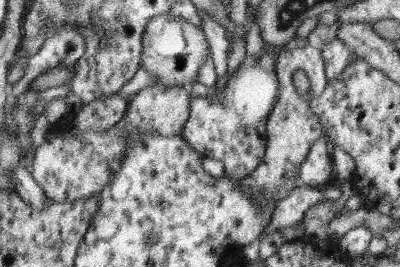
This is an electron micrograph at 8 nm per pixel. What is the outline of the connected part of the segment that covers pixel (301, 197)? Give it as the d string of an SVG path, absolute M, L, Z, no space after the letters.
M341 182L325 190L320 187L296 187L286 198L275 204L275 210L271 215L269 224L259 238L266 236L266 234L272 234L277 229L302 223L304 213L306 213L310 207L316 205L318 201L322 201L323 199L337 201L342 194Z

